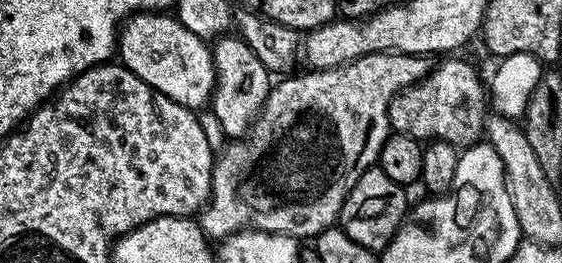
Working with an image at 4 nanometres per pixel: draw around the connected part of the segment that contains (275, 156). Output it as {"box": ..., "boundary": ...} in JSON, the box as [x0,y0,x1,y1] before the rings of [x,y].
{"box":[200,51,414,242],"boundary":[[[394,51],[368,53],[366,56],[358,57],[349,64],[342,64],[338,68],[325,68],[322,71],[306,70],[302,77],[287,75],[285,78],[273,85],[270,89],[270,97],[266,99],[262,111],[258,113],[253,121],[252,127],[241,138],[231,139],[230,145],[223,152],[217,153],[214,162],[214,173],[212,174],[212,186],[210,187],[210,198],[208,203],[201,209],[200,223],[203,232],[214,242],[222,242],[233,237],[241,230],[245,224],[251,224],[254,228],[259,228],[262,234],[275,232],[285,236],[295,238],[313,238],[319,232],[331,227],[341,217],[342,207],[356,182],[370,168],[378,164],[378,156],[382,153],[382,147],[392,135],[390,127],[390,104],[382,104],[386,96],[382,96],[382,84],[386,80],[394,80],[394,76],[402,76],[402,72],[414,72],[414,60],[410,60],[412,53],[402,53]]]}

